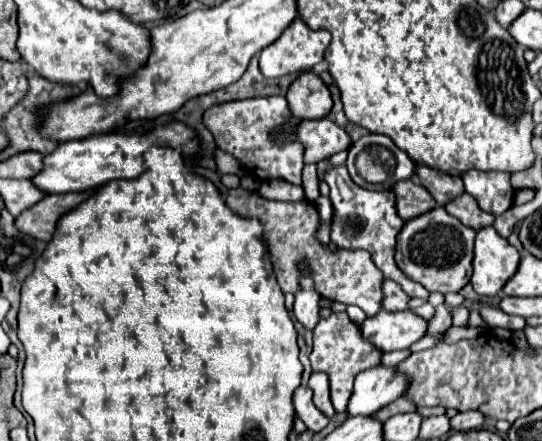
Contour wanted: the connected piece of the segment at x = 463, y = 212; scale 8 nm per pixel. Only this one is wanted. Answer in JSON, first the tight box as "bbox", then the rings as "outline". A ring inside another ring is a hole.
{"bbox":[446,194,494,230],"outline":[[[460,194],[460,198],[454,198],[452,202],[448,202],[446,212],[456,216],[464,226],[472,228],[472,230],[480,230],[484,226],[492,226],[494,216],[490,212],[484,212],[478,208],[476,200],[470,194]]]}

